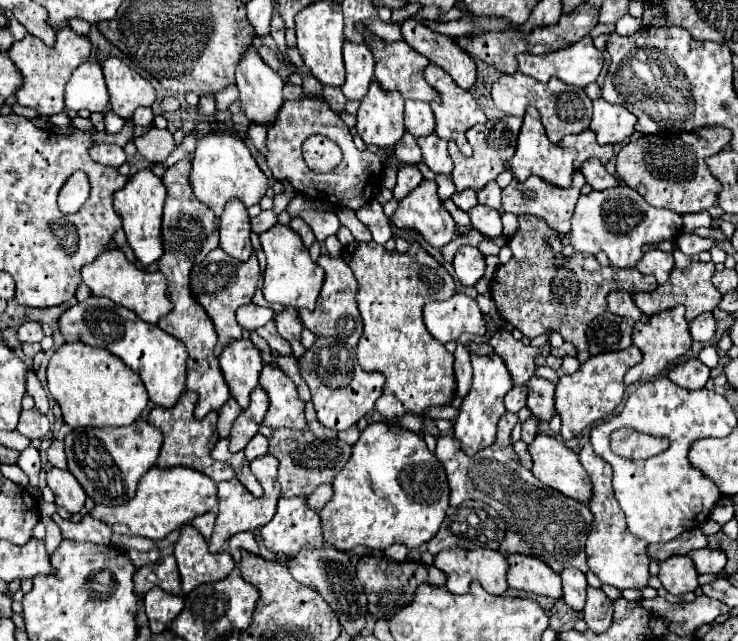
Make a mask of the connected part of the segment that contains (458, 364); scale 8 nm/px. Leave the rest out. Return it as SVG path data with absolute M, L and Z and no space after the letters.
M458 343L456 351L454 351L454 371L456 371L456 397L464 397L468 395L468 389L472 385L472 367L470 367L470 351Z

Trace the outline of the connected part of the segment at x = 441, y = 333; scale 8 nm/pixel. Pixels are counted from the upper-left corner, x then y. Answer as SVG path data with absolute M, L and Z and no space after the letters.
M456 293L446 301L434 301L424 307L424 323L440 343L456 341L462 333L484 335L486 323L476 301L464 293Z

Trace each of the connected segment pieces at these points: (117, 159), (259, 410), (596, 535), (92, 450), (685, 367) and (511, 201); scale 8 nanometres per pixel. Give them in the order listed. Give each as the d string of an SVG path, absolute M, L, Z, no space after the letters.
M96 143L90 149L90 157L106 167L120 167L126 163L126 153L120 145L106 145L106 143Z
M256 387L252 391L248 409L242 409L242 413L236 417L236 421L232 425L232 431L230 431L232 453L242 451L246 447L246 443L258 433L260 423L266 415L266 409L268 409L268 397L266 397L262 387Z
M586 443L580 451L580 463L584 465L586 473L592 481L592 499L590 499L590 511L594 513L592 531L586 541L586 555L588 565L594 575L606 585L618 587L618 589L644 589L648 587L648 563L650 557L646 555L646 541L640 541L638 537L632 537L632 533L626 533L626 519L624 511L620 509L614 491L612 491L612 467L602 459L596 457L590 443Z
M134 421L128 427L88 427L74 429L64 439L68 471L78 479L82 489L94 503L124 505L134 493L140 477L156 465L162 433L148 421Z
M688 359L686 363L676 365L668 373L668 379L672 383L676 383L676 385L680 385L684 389L690 389L690 391L702 389L706 385L708 377L710 377L710 369L704 363L700 363L698 359Z
M580 171L574 173L574 181L568 189L554 187L540 177L528 177L524 183L518 183L512 179L512 183L502 189L502 209L506 213L516 213L516 215L526 215L526 213L536 215L536 217L544 219L550 229L554 229L560 235L566 235L570 231L570 217L574 213L574 205L576 205L576 199L578 199L584 183L586 183L586 179Z

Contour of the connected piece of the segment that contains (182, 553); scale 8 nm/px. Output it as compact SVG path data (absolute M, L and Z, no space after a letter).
M186 525L180 531L180 539L174 545L174 557L178 561L178 569L180 569L180 583L182 583L182 593L190 593L194 587L202 585L202 583L210 583L210 581L220 581L224 579L234 567L234 559L228 553L210 553L208 551L208 543L206 539L198 533L196 527Z

